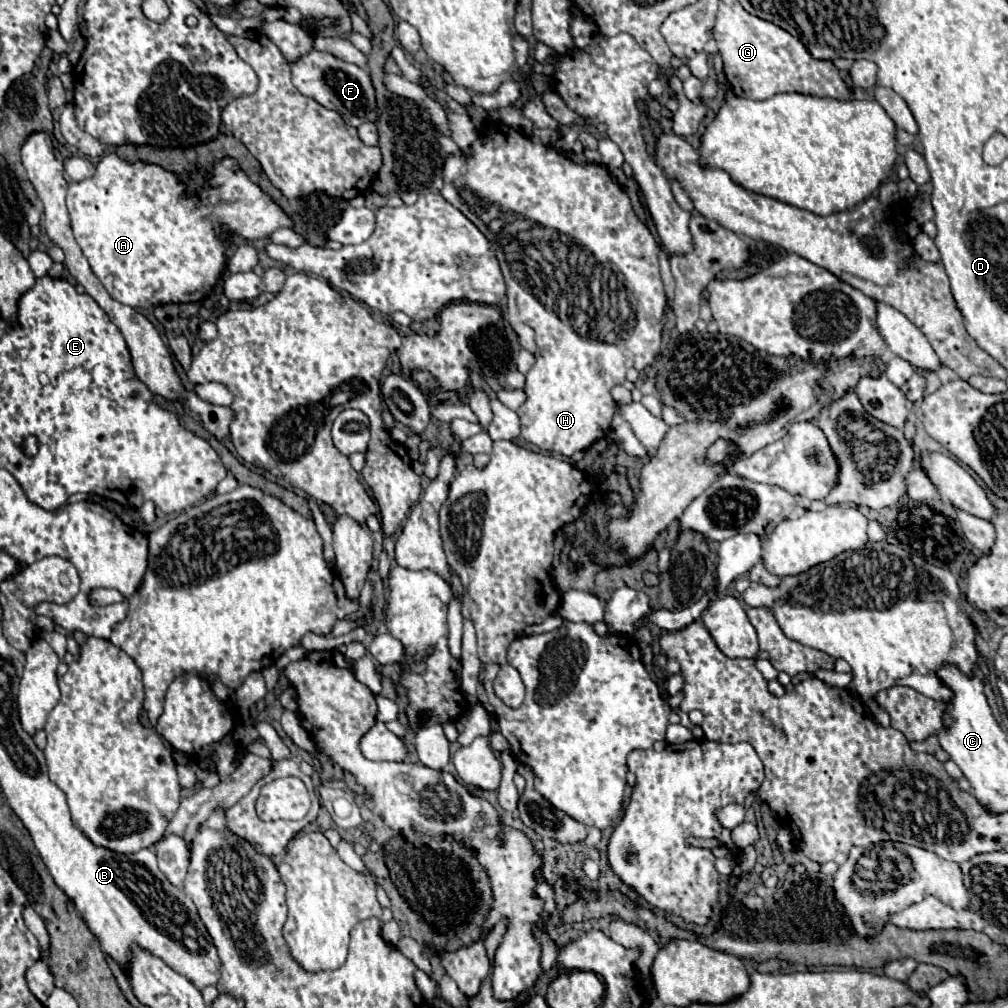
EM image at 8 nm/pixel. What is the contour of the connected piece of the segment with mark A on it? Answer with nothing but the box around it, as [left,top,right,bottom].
[68,154,294,308]

